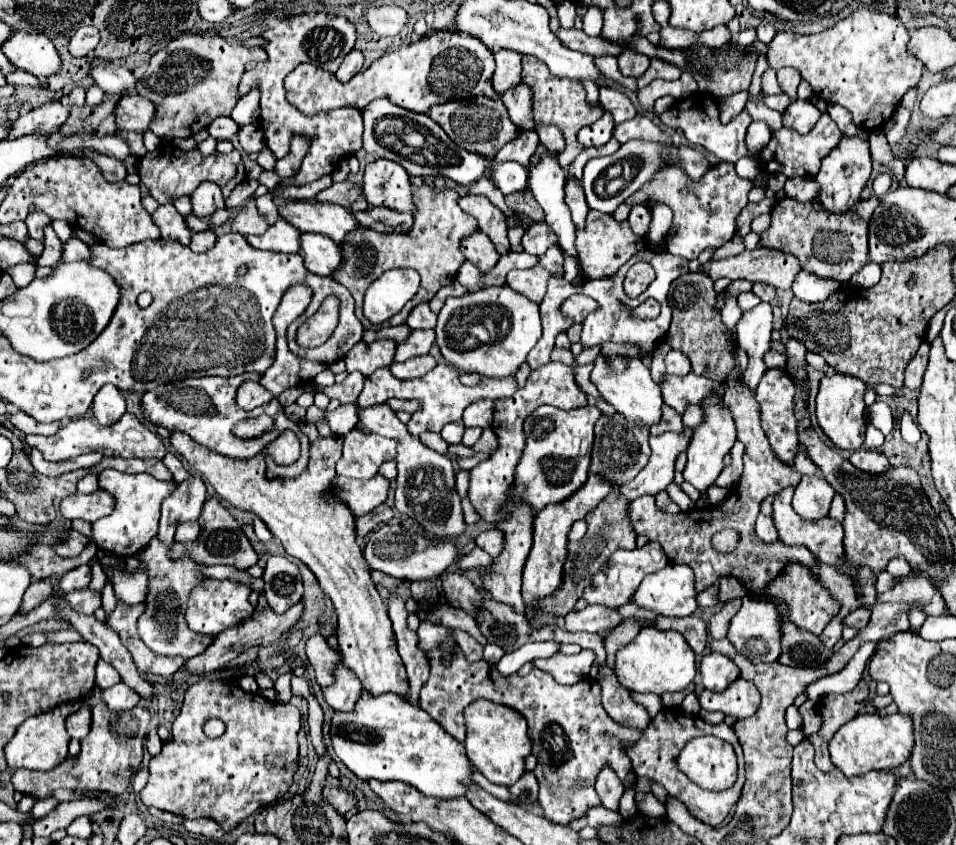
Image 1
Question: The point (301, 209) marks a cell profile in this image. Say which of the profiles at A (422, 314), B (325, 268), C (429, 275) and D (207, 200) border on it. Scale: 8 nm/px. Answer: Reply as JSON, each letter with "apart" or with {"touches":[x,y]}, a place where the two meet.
{"A":"apart","B":{"touches":[323,234]},"C":{"touches":[349,233]},"D":"apart"}

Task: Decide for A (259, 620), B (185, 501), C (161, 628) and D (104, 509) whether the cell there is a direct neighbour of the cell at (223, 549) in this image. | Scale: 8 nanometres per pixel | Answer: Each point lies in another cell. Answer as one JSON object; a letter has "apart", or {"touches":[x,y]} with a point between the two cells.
{"A":"apart","B":{"touches":[202,507]},"C":{"touches":[184,554]},"D":"apart"}

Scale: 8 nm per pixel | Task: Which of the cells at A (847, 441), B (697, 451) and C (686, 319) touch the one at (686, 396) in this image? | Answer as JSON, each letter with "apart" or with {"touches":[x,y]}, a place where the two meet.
{"A":"apart","B":{"touches":[709,395]},"C":{"touches":[706,377]}}

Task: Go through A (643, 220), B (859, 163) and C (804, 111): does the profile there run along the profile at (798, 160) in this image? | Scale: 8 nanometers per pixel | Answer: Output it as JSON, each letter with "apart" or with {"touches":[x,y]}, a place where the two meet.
{"A":"apart","B":{"touches":[825,155]},"C":{"touches":[807,131]}}

